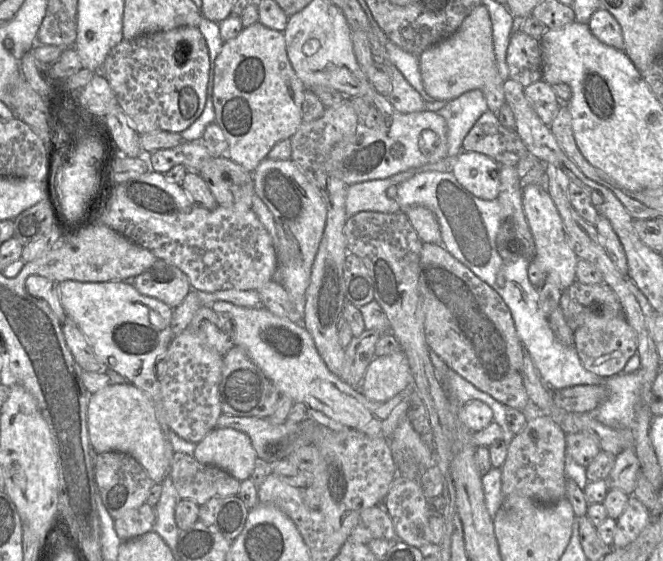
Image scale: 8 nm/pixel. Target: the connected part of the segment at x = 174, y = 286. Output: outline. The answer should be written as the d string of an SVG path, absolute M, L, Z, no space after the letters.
M161 259L133 278L132 284L140 294L157 299L172 309L179 306L192 290L186 274Z

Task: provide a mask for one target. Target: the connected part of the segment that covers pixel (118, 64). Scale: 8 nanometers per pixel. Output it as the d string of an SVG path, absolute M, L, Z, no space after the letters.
M181 26L170 30L147 33L134 39L123 39L111 49L101 67L118 105L141 135L154 130L182 133L204 110L209 78L209 51L197 27Z

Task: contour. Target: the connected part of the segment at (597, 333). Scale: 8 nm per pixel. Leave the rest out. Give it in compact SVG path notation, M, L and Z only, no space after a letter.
M624 315L586 320L574 331L574 347L584 368L599 377L622 373L629 359L637 353L637 337Z

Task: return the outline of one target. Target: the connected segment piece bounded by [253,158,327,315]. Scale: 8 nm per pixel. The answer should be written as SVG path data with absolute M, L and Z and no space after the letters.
M264 159L253 173L255 193L273 214L278 246L276 249L277 268L272 281L280 284L289 294L300 314L305 313L306 291L310 284L311 271L319 250L327 222L327 207L316 188L292 160Z

